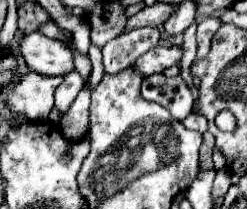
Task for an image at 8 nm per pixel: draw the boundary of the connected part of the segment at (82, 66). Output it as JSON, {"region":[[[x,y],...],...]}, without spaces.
{"region":[[[74,50],[74,58],[76,58],[76,70],[80,72],[82,78],[86,78],[86,76],[90,74],[90,70],[92,70],[92,64],[90,64],[88,56],[82,56],[82,54],[78,54],[78,52]]]}

